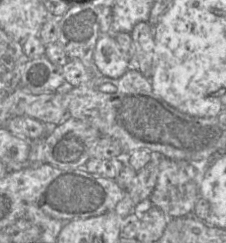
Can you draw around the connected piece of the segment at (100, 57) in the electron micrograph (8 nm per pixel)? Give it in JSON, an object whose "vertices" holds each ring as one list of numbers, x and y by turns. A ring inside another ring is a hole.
{"vertices":[[101,33,94,51,94,63,102,76,120,78,130,69,130,62,112,34]]}

